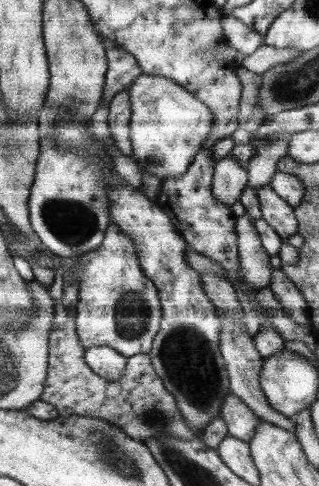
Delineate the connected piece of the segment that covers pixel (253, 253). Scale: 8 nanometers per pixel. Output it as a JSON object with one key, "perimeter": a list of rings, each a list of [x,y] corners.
{"perimeter":[[[239,216],[235,223],[235,231],[237,232],[237,246],[239,246],[240,273],[243,273],[243,280],[258,290],[269,287],[273,267],[269,263],[270,256],[263,249],[259,232],[255,230],[253,217]]]}

